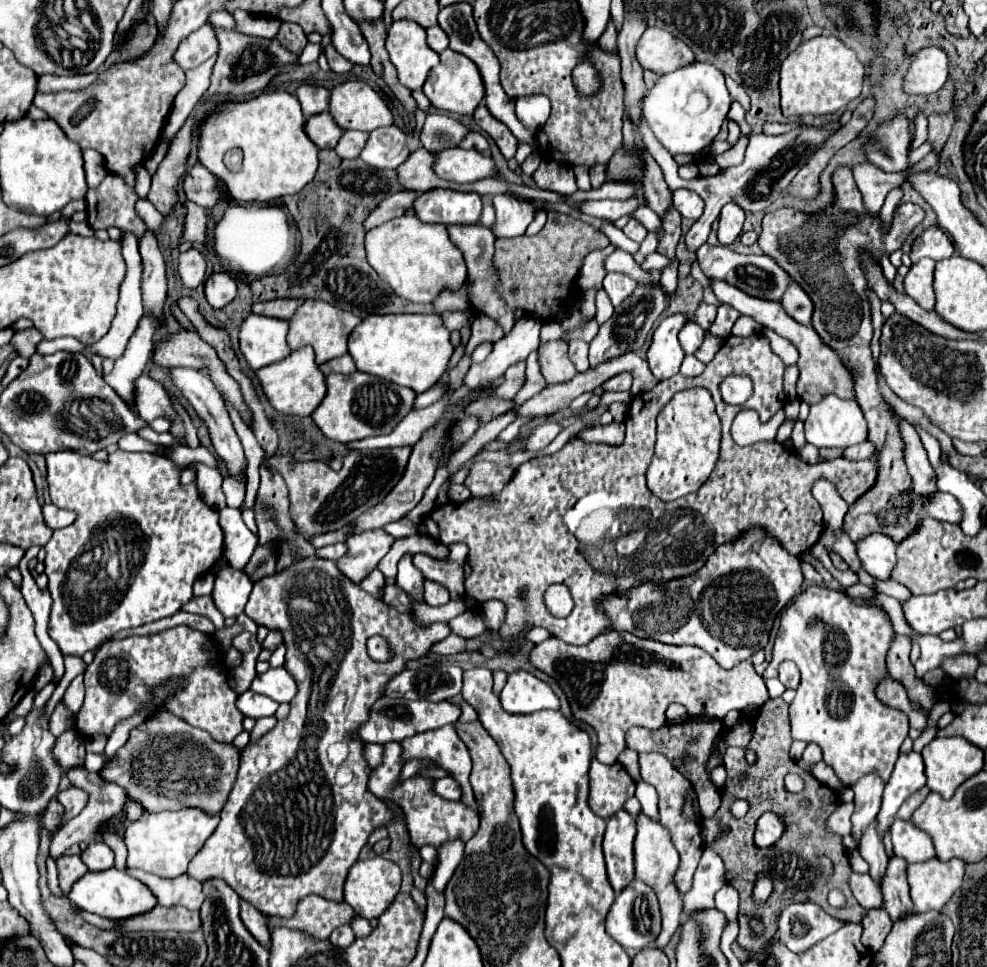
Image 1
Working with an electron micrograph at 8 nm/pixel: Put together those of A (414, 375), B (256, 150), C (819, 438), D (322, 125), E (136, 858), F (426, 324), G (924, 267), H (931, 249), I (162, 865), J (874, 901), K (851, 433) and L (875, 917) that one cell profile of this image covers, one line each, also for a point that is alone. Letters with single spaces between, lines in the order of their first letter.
A F
B
C K
D
E I
G
H
J
L

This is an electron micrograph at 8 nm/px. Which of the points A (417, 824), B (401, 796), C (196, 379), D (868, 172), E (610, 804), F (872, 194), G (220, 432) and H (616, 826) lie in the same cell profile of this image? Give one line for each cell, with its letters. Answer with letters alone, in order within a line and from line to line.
A B
C G
D F
E
H

